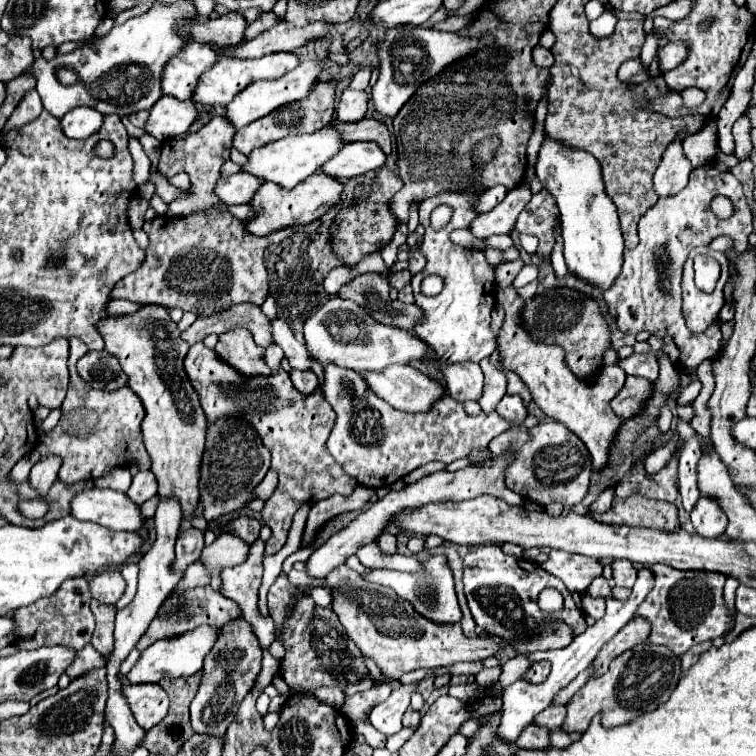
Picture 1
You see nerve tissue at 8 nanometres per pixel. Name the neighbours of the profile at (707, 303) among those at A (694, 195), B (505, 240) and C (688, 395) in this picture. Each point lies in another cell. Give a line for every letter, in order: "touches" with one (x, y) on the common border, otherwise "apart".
A: touches (682, 298)
B: apart
C: apart

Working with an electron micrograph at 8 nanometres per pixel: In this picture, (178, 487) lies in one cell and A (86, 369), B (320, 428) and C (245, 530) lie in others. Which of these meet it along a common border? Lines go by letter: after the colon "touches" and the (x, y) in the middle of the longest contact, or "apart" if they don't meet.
A: touches (119, 364)
B: touches (193, 387)
C: apart

